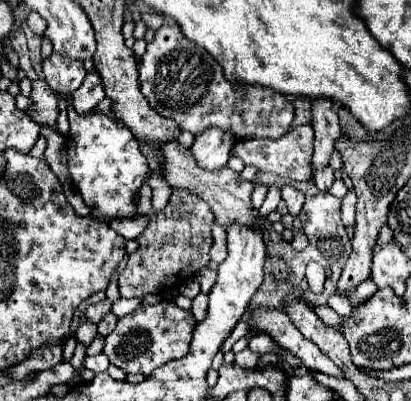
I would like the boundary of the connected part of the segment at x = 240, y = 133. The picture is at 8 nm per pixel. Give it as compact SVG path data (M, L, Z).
M164 24L156 30L154 40L148 42L146 52L142 58L136 58L138 72L140 72L140 92L146 96L148 104L164 118L172 118L180 130L188 130L194 136L202 134L202 130L210 126L218 126L224 130L232 130L238 138L280 138L290 130L290 124L294 120L294 106L290 100L270 88L264 86L242 86L232 84L226 80L224 70L220 64L200 46L190 42L178 24Z

